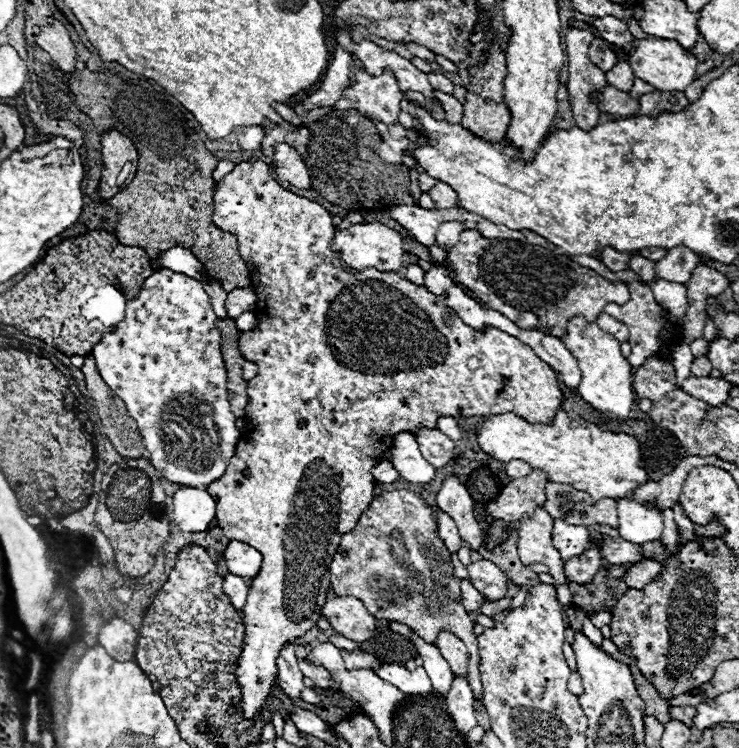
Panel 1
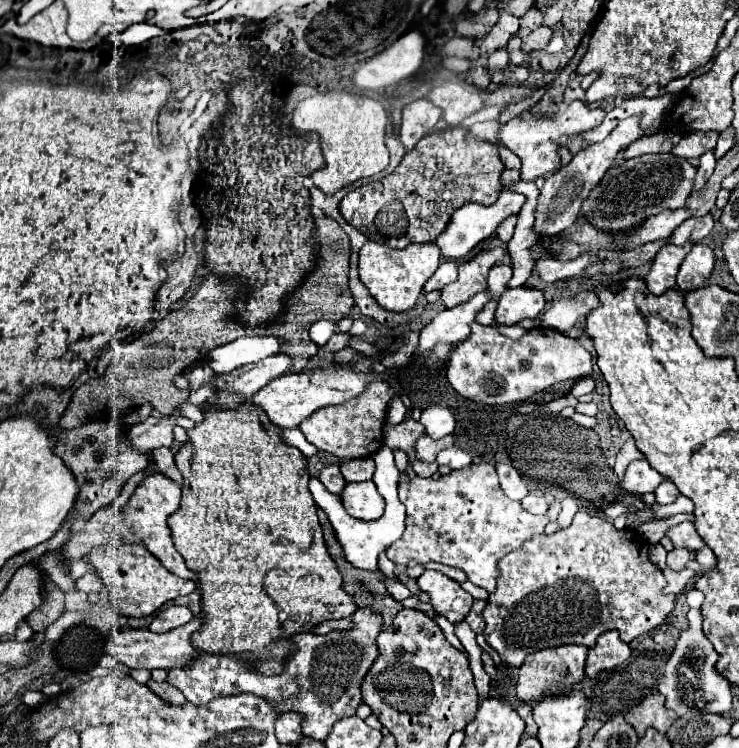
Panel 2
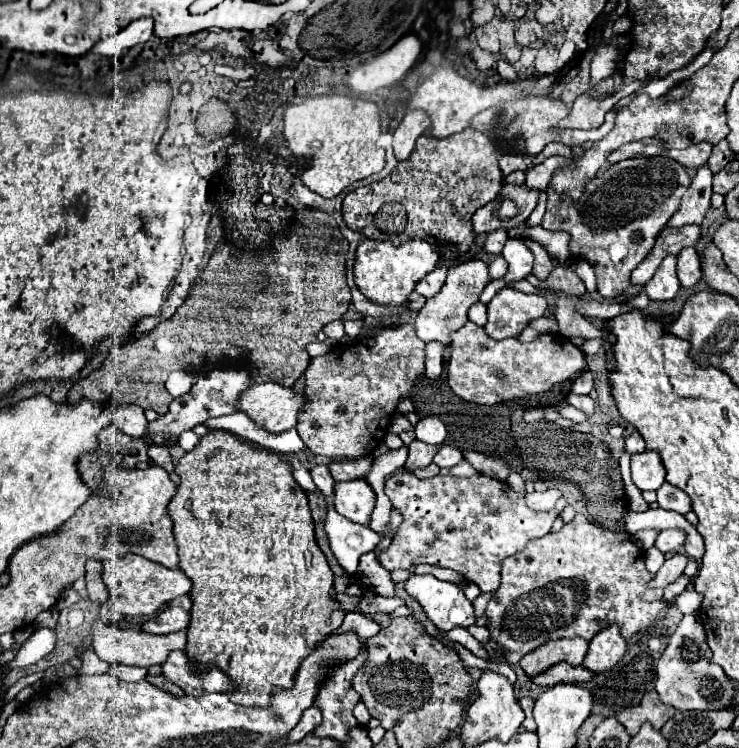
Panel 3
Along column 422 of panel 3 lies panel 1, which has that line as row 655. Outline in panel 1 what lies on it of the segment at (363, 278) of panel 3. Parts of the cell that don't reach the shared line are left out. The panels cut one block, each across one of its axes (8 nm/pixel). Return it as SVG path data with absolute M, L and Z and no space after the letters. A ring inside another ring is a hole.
M262 160L258 162L240 162L236 164L236 168L216 186L216 194L214 194L214 214L212 214L212 222L220 228L226 230L230 234L236 236L238 240L238 250L240 256L244 258L244 262L250 268L250 276L252 276L252 288L258 296L256 302L256 314L262 318L280 318L280 322L258 322L258 326L254 330L242 332L238 346L240 346L240 354L254 362L258 366L258 374L256 378L248 380L248 404L246 404L246 428L242 430L242 440L238 442L236 454L230 460L230 464L226 466L226 472L214 480L206 490L210 492L210 496L214 496L216 502L216 520L218 526L224 530L226 538L230 540L242 540L244 544L250 544L254 548L258 548L258 552L262 552L264 562L262 568L258 572L258 576L252 580L250 592L248 592L248 600L244 604L242 610L242 620L244 620L244 646L242 646L242 654L238 660L238 672L236 672L236 680L242 688L242 708L244 708L244 716L248 720L252 720L256 716L256 712L262 708L266 696L270 694L274 680L278 676L276 670L276 658L282 650L282 646L286 642L294 642L296 638L300 638L304 632L308 632L312 626L316 626L318 618L320 618L320 610L328 598L330 592L330 564L332 558L338 550L338 544L342 540L342 536L346 532L350 532L354 528L354 524L358 522L360 514L368 508L368 504L374 500L374 478L370 474L372 466L376 466L382 458L386 458L388 450L392 448L392 440L398 432L418 432L418 424L424 424L426 428L436 428L436 418L438 416L490 416L490 414L502 414L502 412L514 412L518 416L522 416L524 420L530 422L550 422L554 418L554 414L560 410L562 402L564 402L564 394L558 386L556 380L556 372L552 370L552 366L548 366L544 360L540 360L534 350L526 344L522 344L520 340L516 340L514 336L508 336L506 332L500 332L496 328L488 328L484 334L476 332L474 328L470 328L468 324L464 324L460 320L460 316L446 306L446 296L436 296L430 290L426 290L424 286L416 286L410 280L406 280L402 274L398 272L378 272L376 268L366 268L362 272L356 272L352 268L348 268L344 264L344 260L340 258L340 254L330 250L330 242L336 234L336 226L332 224L330 214L314 200L296 196L288 190L284 190L270 174L268 164L264 164Z

